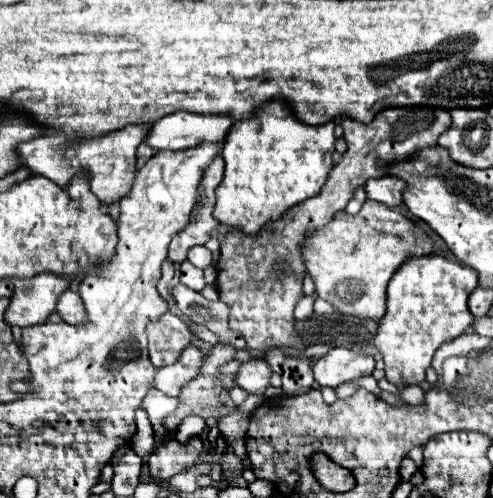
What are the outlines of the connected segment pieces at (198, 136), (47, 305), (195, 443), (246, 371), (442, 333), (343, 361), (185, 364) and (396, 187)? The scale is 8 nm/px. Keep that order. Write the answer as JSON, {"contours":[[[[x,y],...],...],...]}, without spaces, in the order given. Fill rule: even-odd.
{"contours":[[[[175,112],[157,120],[145,142],[157,150],[187,150],[205,142],[217,144],[225,140],[233,122],[233,118],[221,114],[207,116],[193,112]]],[[[41,272],[29,280],[9,278],[15,286],[15,296],[5,312],[5,320],[11,326],[35,326],[43,324],[51,312],[55,312],[61,292],[71,288],[73,278],[57,276],[55,272]]],[[[199,436],[191,438],[187,444],[181,444],[175,438],[165,438],[157,442],[155,450],[147,458],[151,476],[159,482],[167,482],[171,476],[193,466],[199,460],[201,452],[203,452],[203,442]]],[[[249,360],[239,366],[239,372],[235,376],[235,384],[249,394],[263,394],[269,386],[273,370],[265,360]]],[[[419,256],[405,260],[399,270],[393,274],[387,286],[387,312],[379,320],[377,334],[373,338],[373,344],[379,348],[385,360],[385,378],[395,384],[397,388],[403,388],[407,384],[419,384],[425,380],[425,370],[429,368],[435,350],[447,342],[457,338],[459,334],[471,330],[473,316],[467,308],[469,292],[477,288],[477,272],[469,266],[463,266],[459,262],[447,260],[443,256]]],[[[335,348],[321,360],[313,364],[315,380],[321,386],[339,386],[343,382],[357,380],[361,376],[369,376],[375,370],[375,358],[357,354],[349,348]]],[[[189,346],[181,352],[175,364],[157,368],[155,374],[155,386],[165,392],[167,396],[179,396],[181,388],[199,376],[199,368],[203,364],[203,352],[197,346]]],[[[381,176],[381,178],[367,180],[365,188],[367,188],[369,198],[393,208],[393,206],[401,204],[401,196],[403,196],[407,184],[405,184],[405,180],[401,180],[397,176]]]]}

